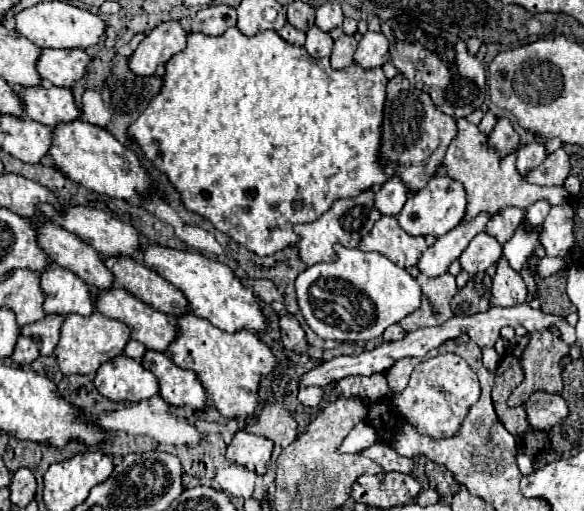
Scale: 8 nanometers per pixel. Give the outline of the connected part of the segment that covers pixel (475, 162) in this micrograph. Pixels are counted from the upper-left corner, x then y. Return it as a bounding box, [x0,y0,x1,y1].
[444,118,566,222]

